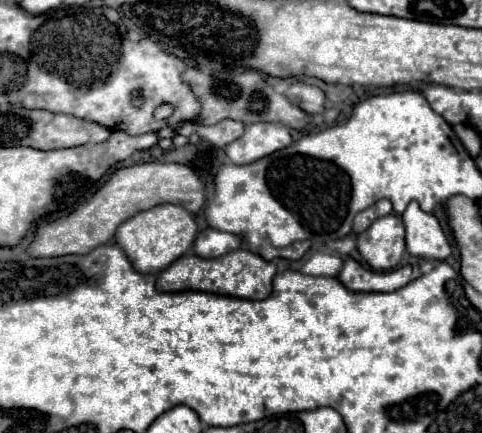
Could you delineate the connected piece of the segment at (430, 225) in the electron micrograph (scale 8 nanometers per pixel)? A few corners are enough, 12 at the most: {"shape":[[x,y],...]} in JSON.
{"shape":[[411,202],[401,218],[409,254],[445,260],[451,246],[433,214]]}

